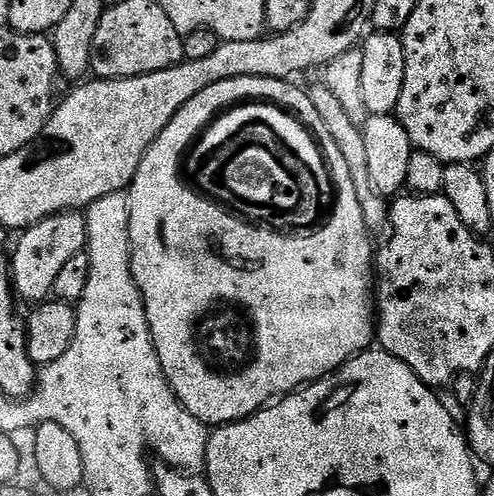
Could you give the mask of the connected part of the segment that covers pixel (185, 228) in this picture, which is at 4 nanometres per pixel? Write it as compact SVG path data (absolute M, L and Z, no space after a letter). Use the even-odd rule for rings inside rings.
M242 76L242 77L241 77L241 78L235 78L235 79L234 79L234 80L218 80L218 84L210 84L210 88L202 88L202 92L198 92L198 96L190 96L190 100L186 100L186 104L182 104L182 108L178 108L178 112L174 112L174 120L170 120L170 124L166 124L166 128L165 128L165 129L164 129L164 130L163 130L163 131L162 131L162 132L161 132L161 133L160 133L160 135L159 135L159 136L158 136L158 140L154 140L154 144L153 144L153 145L152 145L152 146L151 146L151 147L150 147L150 148L149 148L149 149L148 149L148 151L147 151L147 152L146 152L146 156L145 156L145 157L144 157L144 159L143 159L143 160L142 160L142 164L138 164L138 172L137 172L137 173L136 173L136 175L135 175L135 176L134 176L134 180L133 180L133 181L132 181L132 184L131 184L131 186L129 186L129 187L128 187L128 189L127 189L127 191L126 191L126 193L127 193L127 196L128 196L128 203L129 203L129 204L130 204L130 232L129 232L129 233L128 233L128 235L129 235L129 236L130 236L130 244L131 244L131 245L132 245L132 271L133 271L133 272L134 272L134 280L135 280L135 281L136 281L136 283L137 283L137 284L138 284L138 288L139 288L139 289L140 289L140 291L141 291L141 292L142 292L142 300L143 300L143 301L144 301L144 307L145 307L145 308L146 308L146 320L147 320L147 321L148 321L148 323L149 323L149 324L150 324L150 332L151 332L151 333L152 333L152 339L153 339L153 340L154 340L154 348L155 348L155 349L156 349L156 351L157 351L157 352L158 352L158 360L159 360L159 361L160 361L160 363L161 363L161 364L162 364L162 368L163 368L163 369L164 369L164 371L165 371L165 372L166 372L166 380L167 380L167 381L168 381L168 383L169 383L169 384L170 384L170 388L171 388L171 389L172 389L172 390L173 390L173 392L174 392L174 393L175 393L175 394L176 394L176 395L177 395L177 396L178 396L178 400L179 400L179 401L180 401L180 403L181 403L181 404L182 404L182 405L183 405L183 406L184 406L184 407L185 407L185 408L186 408L186 412L190 412L190 416L194 416L194 417L195 417L195 418L196 418L196 419L197 419L197 420L198 420L198 421L199 421L199 422L203 422L203 423L204 423L204 425L205 425L205 426L207 426L207 427L209 427L209 428L215 428L215 427L217 427L217 426L228 426L228 425L229 425L229 424L231 424L231 422L240 422L240 421L242 421L242 419L244 419L244 418L249 418L249 416L251 416L251 415L252 415L252 414L256 414L256 413L257 413L257 412L258 412L258 411L260 411L260 410L262 410L262 409L264 409L264 407L265 407L265 406L267 406L267 405L269 405L269 404L271 404L271 403L273 403L273 402L275 402L275 401L277 401L277 400L279 400L279 399L281 399L281 398L283 398L283 397L284 397L284 395L285 395L285 394L292 394L292 393L294 393L294 392L295 392L295 390L298 390L298 389L300 389L300 387L301 387L301 386L307 386L307 385L308 385L308 383L310 383L310 382L317 382L317 380L318 380L318 379L320 379L320 378L325 378L325 376L327 376L327 374L332 374L332 373L333 373L333 372L334 372L334 371L335 371L335 370L336 370L336 369L338 369L338 368L339 368L339 367L340 367L340 366L345 366L345 365L346 365L346 363L348 363L348 362L349 362L349 360L351 360L351 358L353 358L353 356L354 356L354 355L356 355L356 354L361 354L361 353L362 353L362 352L363 352L363 350L366 350L366 349L369 349L369 347L371 347L371 346L372 346L372 345L373 345L373 342L374 342L374 339L375 339L375 338L376 338L376 323L377 323L377 321L378 321L378 318L377 318L377 315L376 315L376 314L375 314L375 313L374 313L374 245L373 245L373 246L372 246L372 242L371 242L371 240L370 240L370 239L368 239L368 237L370 237L370 231L369 231L369 228L368 228L368 225L367 225L367 224L366 224L366 220L365 220L365 219L364 219L364 217L363 217L363 216L362 216L362 207L360 207L360 206L359 206L359 205L358 205L358 195L356 195L356 193L355 193L355 192L354 192L354 180L350 180L350 172L349 172L349 171L348 171L348 170L347 170L347 169L346 169L346 160L345 160L345 159L344 159L344 158L343 158L343 156L342 156L342 151L341 151L341 150L340 150L340 149L339 149L339 148L338 148L338 143L336 143L336 141L334 141L334 139L333 139L333 138L331 138L331 137L330 137L330 132L329 132L329 131L328 131L328 129L327 129L327 128L326 128L326 124L325 124L325 122L323 122L323 121L322 121L322 119L321 119L321 118L319 118L319 116L318 116L318 112L317 112L317 111L316 111L316 110L315 110L315 108L314 108L314 104L310 104L310 96L309 96L309 95L308 95L308 90L307 90L307 89L304 89L304 88L302 88L302 90L299 90L299 88L298 88L298 87L296 87L296 86L295 86L295 84L294 84L294 83L295 83L295 81L292 81L292 80L285 80L285 79L283 79L283 78L255 78L255 77L254 77L254 76ZM256 103L260 103L260 112L262 112L262 114L260 114L260 116L254 116L254 118L250 118L250 120L246 120L246 122L228 122L228 128L226 128L226 130L222 130L222 132L220 132L220 136L214 136L214 140L212 140L212 144L206 144L206 140L198 140L198 141L197 141L197 139L199 139L199 137L200 137L200 135L201 135L201 134L203 134L203 133L204 133L204 131L205 131L205 130L207 130L207 129L208 129L208 127L209 127L209 126L211 126L211 125L212 125L212 123L213 123L213 122L215 122L215 121L216 121L216 119L217 119L217 118L219 118L219 117L220 117L220 115L221 115L221 114L223 114L223 113L225 113L225 112L227 112L227 111L229 111L229 110L231 110L231 109L233 109L233 108L235 108L235 107L237 107L237 106L239 106L239 105L241 105L241 104L256 104ZM268 104L275 104L275 105L277 105L277 106L279 106L279 107L281 107L281 108L283 108L283 109L285 109L285 110L287 110L287 111L289 111L289 112L291 112L291 113L292 113L292 114L293 114L293 115L295 115L295 117L296 117L296 118L297 118L297 119L298 119L298 121L299 121L299 123L300 123L300 125L301 125L301 126L303 126L303 127L304 127L304 129L305 129L305 130L307 130L307 131L308 131L308 133L309 133L309 134L311 134L311 135L312 135L312 137L313 137L313 138L315 138L315 140L316 140L316 145L317 145L317 146L319 146L319 147L320 147L320 152L321 152L321 154L323 154L323 156L324 156L324 160L325 160L325 163L326 163L326 165L327 165L327 167L328 167L328 173L329 173L329 175L330 175L330 177L331 177L331 179L332 179L332 185L333 185L333 187L334 187L334 190L335 190L335 193L336 193L336 195L335 195L335 198L336 198L336 197L337 197L337 198L336 198L336 211L334 211L334 212L333 212L333 214L332 214L332 219L330 219L330 220L329 220L329 222L328 222L328 223L326 223L326 224L325 224L325 226L324 226L324 227L322 227L322 228L321 228L321 230L316 230L316 231L314 231L314 232L313 232L313 234L308 234L308 235L306 235L306 236L305 236L305 238L299 238L299 236L298 236L298 235L296 235L296 234L275 234L275 232L274 232L274 231L272 231L272 230L263 230L263 228L262 228L262 227L260 227L260 226L247 226L247 224L246 224L246 223L244 223L244 222L243 222L243 220L242 220L242 219L240 219L240 218L231 218L231 216L230 216L230 215L228 215L228 214L227 214L227 212L226 212L226 211L224 211L224 210L223 210L223 208L222 208L222 207L220 207L220 206L215 206L215 204L214 204L214 203L212 203L212 202L211 202L211 200L210 200L210 199L208 199L208 198L203 198L203 196L202 196L202 195L200 195L200 194L195 194L195 192L194 192L194 191L192 191L192 190L191 190L191 188L190 188L190 187L188 187L188 186L184 186L184 182L183 182L183 180L182 180L182 179L180 179L180 161L182 161L182 160L183 160L183 158L184 158L184 153L185 153L185 156L186 156L186 155L187 155L187 154L188 154L188 153L189 153L189 150L190 150L190 147L191 147L191 146L192 146L192 145L193 145L193 143L195 143L195 142L196 142L196 141L197 141L197 142L196 142L196 143L195 143L195 145L196 145L196 146L197 146L197 147L198 147L198 152L190 152L190 157L189 157L189 158L188 158L188 160L189 160L189 162L188 162L188 170L189 170L189 172L190 172L190 173L192 173L192 178L193 178L193 180L194 180L194 181L196 181L196 186L197 186L197 188L198 188L198 189L200 189L200 190L201 190L201 192L202 192L202 193L204 193L204 194L209 194L209 196L210 196L210 197L212 197L212 198L217 198L217 200L218 200L218 201L220 201L220 202L225 202L225 204L226 204L226 205L228 205L228 206L229 206L229 208L230 208L230 209L232 209L232 210L237 210L237 212L238 212L238 213L240 213L240 214L245 214L245 216L246 216L246 217L248 217L248 218L253 218L253 220L254 220L254 221L256 221L256 222L265 222L265 224L266 224L266 225L268 225L268 226L312 226L312 225L314 225L314 224L315 224L315 222L316 222L316 221L318 221L318 220L319 220L319 218L320 218L320 209L322 209L322 208L323 208L323 206L324 206L324 205L326 205L326 204L327 204L327 202L328 202L328 201L332 201L332 200L333 200L333 198L334 198L334 190L324 190L324 186L322 186L322 184L320 184L320 178L318 178L318 172L314 172L314 168L312 168L312 166L310 166L310 164L308 164L308 162L306 162L306 160L304 160L304 158L302 158L302 156L300 156L300 154L298 154L298 152L296 152L296 150L294 150L294 148L292 148L292 144L290 144L290 142L288 142L288 140L286 140L286 136L284 136L284 134L282 134L282 132L276 132L276 128L274 128L274 126L270 126L270 122L268 122L268 116L266 116L266 114L264 114L264 112L268 112Z

